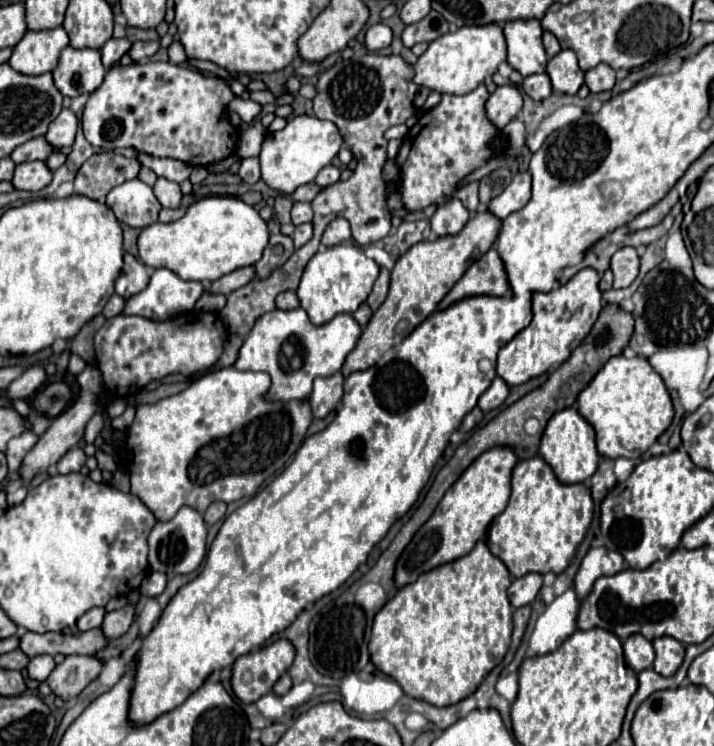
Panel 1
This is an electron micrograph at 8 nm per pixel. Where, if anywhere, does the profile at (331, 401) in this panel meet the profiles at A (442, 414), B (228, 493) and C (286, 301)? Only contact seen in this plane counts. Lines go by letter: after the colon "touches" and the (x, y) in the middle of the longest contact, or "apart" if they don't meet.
A: touches (342, 395)
B: touches (310, 408)
C: apart

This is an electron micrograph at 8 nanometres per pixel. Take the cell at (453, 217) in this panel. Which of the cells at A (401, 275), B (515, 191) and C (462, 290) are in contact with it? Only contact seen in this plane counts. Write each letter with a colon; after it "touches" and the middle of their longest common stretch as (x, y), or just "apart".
A: touches (454, 234)
B: apart
C: apart

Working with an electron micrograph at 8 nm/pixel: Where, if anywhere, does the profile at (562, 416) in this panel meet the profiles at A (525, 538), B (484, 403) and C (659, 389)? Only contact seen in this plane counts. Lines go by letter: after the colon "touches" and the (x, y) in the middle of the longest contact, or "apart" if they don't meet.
A: touches (556, 476)
B: apart
C: touches (593, 430)

